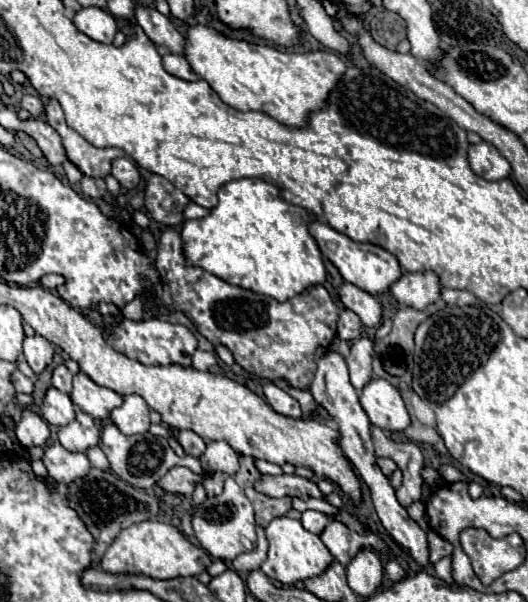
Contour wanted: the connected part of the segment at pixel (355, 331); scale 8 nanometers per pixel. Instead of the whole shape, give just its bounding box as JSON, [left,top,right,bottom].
[336,310,362,342]

